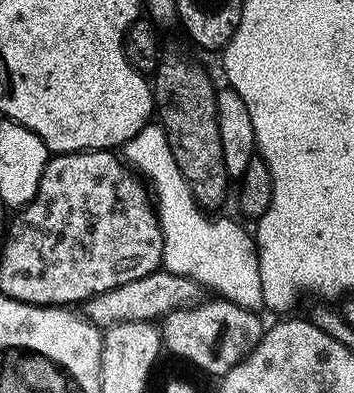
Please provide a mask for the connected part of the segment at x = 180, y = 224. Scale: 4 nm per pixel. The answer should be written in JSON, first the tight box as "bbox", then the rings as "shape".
{"bbox":[120,125,264,310],"shape":[[[145,125],[121,146],[120,153],[125,164],[152,186],[158,221],[162,224],[161,268],[167,273],[192,279],[203,290],[210,292],[211,289],[214,292],[211,294],[236,303],[242,309],[261,310],[264,287],[260,287],[260,263],[255,238],[251,234],[249,237],[236,222],[218,217],[222,215],[207,215],[198,206],[184,175],[180,175],[180,167],[176,167],[172,147],[168,147],[168,139],[161,125]]]}

